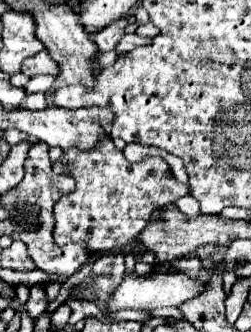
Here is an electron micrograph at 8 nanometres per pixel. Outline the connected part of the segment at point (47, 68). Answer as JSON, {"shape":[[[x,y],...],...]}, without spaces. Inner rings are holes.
{"shape":[[[42,51],[36,57],[28,57],[24,61],[22,73],[26,77],[34,77],[34,75],[56,75],[58,73],[58,65],[52,61],[52,57],[48,55],[48,51]]]}

